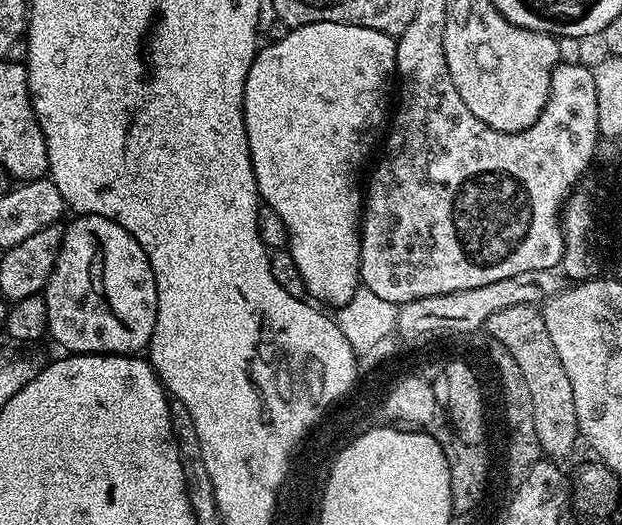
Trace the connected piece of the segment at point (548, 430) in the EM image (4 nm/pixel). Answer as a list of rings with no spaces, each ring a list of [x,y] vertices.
[[[539,305],[505,307],[505,311],[489,315],[485,333],[512,357],[514,367],[523,370],[523,377],[527,377],[531,397],[535,397],[535,425],[539,426],[543,445],[551,449],[548,458],[569,456],[575,449],[575,440],[578,442],[581,437],[573,407],[573,387],[569,387],[569,375],[565,375],[561,359],[557,359],[557,347],[553,347],[553,338],[545,328],[542,308]]]

